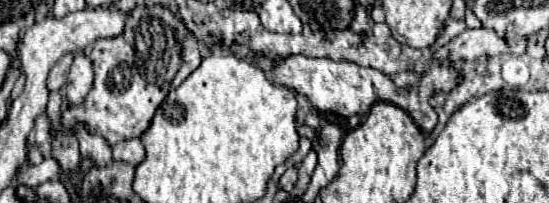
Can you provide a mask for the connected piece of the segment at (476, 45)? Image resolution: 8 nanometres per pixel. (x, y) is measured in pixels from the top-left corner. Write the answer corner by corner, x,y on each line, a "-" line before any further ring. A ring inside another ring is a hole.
470,29
454,39
450,39
446,45
438,47
432,53
434,61
474,61
476,57
488,53
488,55
500,55
500,53
516,53
522,55
526,49
526,43
520,41
518,45
510,47
506,41
502,41
494,31
490,29

